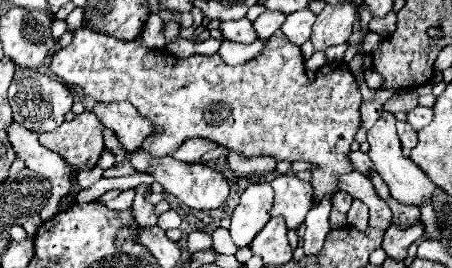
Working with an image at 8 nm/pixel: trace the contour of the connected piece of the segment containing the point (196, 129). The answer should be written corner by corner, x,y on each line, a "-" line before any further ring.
79,28
73,34
73,42
53,56
51,70
63,82
83,88
87,96
98,102
127,100
141,112
141,116
153,120
161,132
143,144
143,148
153,156
169,156
169,152
179,148
183,140
201,136
217,140
219,146
245,152
245,156
273,154
277,160
315,162
317,168
313,170
311,184
315,188
317,200
321,200
325,194
335,194
339,176
351,172
351,162
347,156
351,152
351,142
361,126
359,106
363,102
357,82
345,62
327,62
317,70
315,78
309,80
299,46
291,44
281,30
277,30
267,40
259,56
245,64
229,66
221,60
219,54
177,58
163,48
151,50
141,42
121,42
113,36
105,36
89,28

